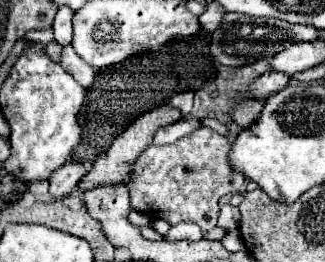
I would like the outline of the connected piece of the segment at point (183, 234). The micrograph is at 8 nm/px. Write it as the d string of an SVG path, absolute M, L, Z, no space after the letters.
M182 222L182 224L176 224L170 228L170 232L166 234L168 240L200 240L204 236L202 228L200 226L194 226L190 222Z

